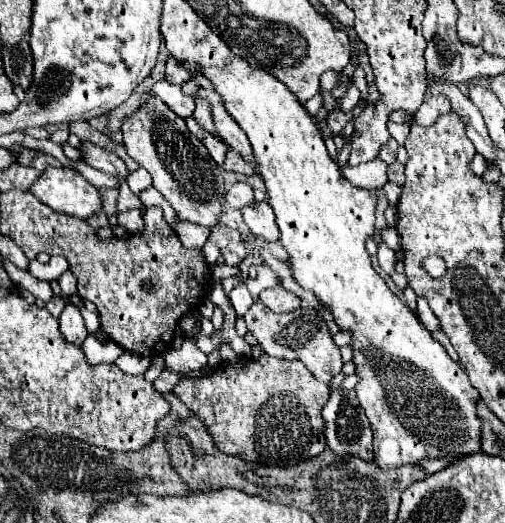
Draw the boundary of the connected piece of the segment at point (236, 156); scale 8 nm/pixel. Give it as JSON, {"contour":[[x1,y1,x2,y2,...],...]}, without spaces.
{"contour":[[230,149,230,151,226,153,226,161,224,161,222,169,224,169,224,171,236,171,236,173,242,173,242,175,252,175,252,173,254,173,254,169,252,169,252,167,240,157,240,153,234,151,234,149]]}

